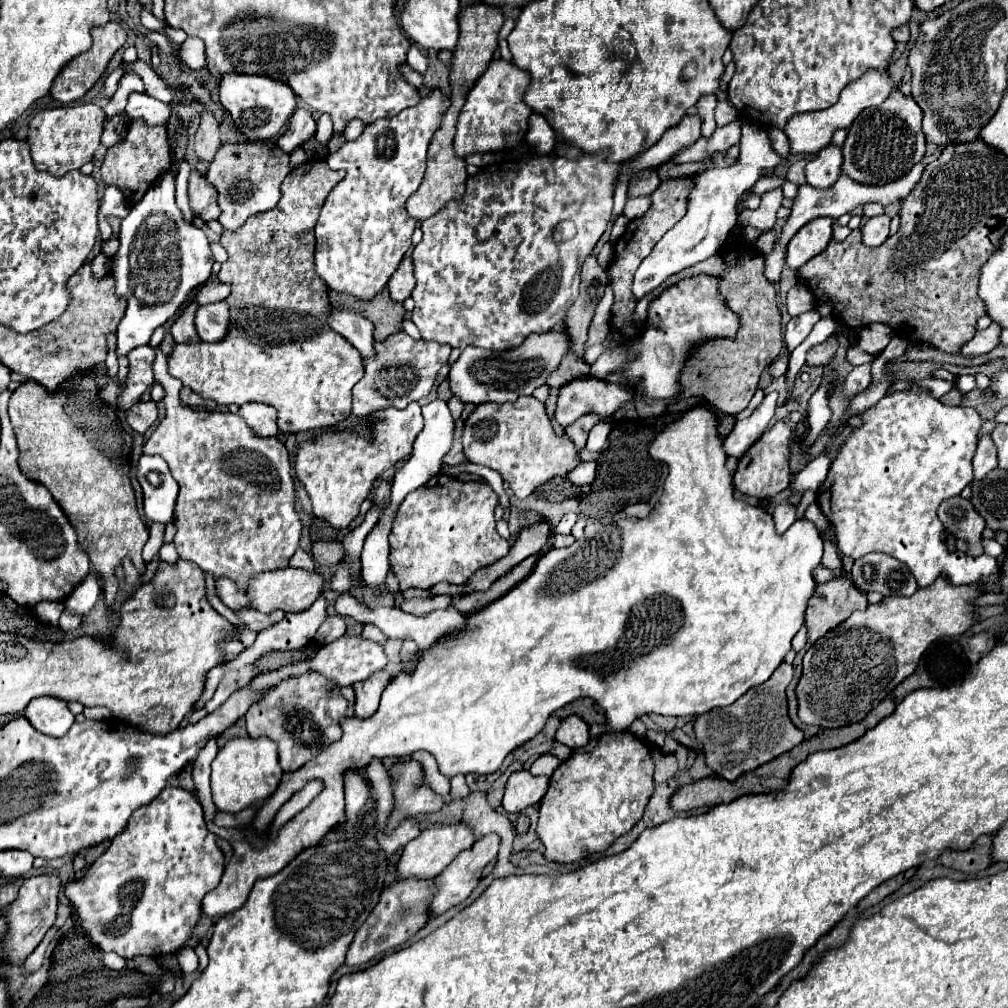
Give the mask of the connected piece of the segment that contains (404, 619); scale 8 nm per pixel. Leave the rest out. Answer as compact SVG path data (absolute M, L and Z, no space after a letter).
M342 594L338 600L336 600L336 612L340 616L352 616L356 622L362 622L362 624L376 624L388 638L398 638L398 640L414 640L418 650L428 650L432 644L436 644L442 636L446 634L458 634L462 632L466 626L468 626L468 620L466 616L462 616L460 612L456 612L454 608L448 608L448 610L442 610L442 612L430 612L428 616L412 616L412 614L406 614L402 612L400 608L386 608L386 606L378 606L374 610L370 610L368 606L362 606L352 594Z

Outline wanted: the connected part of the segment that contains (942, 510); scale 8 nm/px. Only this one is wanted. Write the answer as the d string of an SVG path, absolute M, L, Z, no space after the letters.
M962 496L944 500L944 504L938 508L938 516L950 534L954 534L956 538L962 538L970 544L968 554L976 556L978 554L978 538L982 536L986 522L974 510L970 500L964 500Z

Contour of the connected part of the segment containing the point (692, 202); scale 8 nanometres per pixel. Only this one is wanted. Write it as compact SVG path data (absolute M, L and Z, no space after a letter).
M744 122L742 124L742 138L740 138L740 154L732 166L724 168L708 168L700 176L696 176L696 186L692 188L688 196L688 214L668 232L662 236L662 240L656 244L654 252L650 252L640 268L634 274L632 282L632 294L636 300L644 298L652 290L656 290L664 280L670 276L682 272L688 266L694 266L710 256L716 256L730 232L730 228L738 222L738 216L734 212L734 204L738 198L748 192L754 182L766 172L776 170L782 166L784 158L778 156L770 144L770 136L764 128L758 128L758 124Z

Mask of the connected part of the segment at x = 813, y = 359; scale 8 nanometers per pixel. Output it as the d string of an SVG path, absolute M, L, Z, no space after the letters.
M828 338L826 342L822 342L822 344L818 344L818 346L814 346L814 348L808 350L806 364L808 364L808 366L814 366L814 368L816 368L816 366L824 368L824 366L830 364L830 360L832 360L834 354L836 354L836 350L838 350L838 340L836 340L836 338Z

